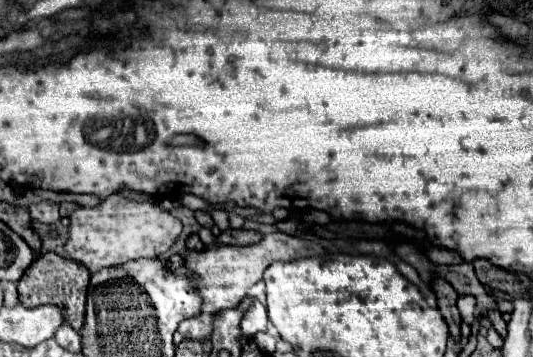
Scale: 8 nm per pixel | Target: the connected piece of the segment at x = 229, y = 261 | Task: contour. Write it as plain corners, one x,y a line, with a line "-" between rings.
270,233
262,237
260,243
248,245
248,247
234,247
234,245
218,245
216,249
204,249
204,251
190,251
184,253
184,265
188,269
188,275
194,279
194,287
202,297
202,309
200,315
192,319
184,319
178,327
178,331
184,337
190,339
206,339
214,329
214,315
222,309
234,309
246,299
250,287
262,279
262,273
272,261
294,261
310,255
320,255
322,249
318,245
310,247
308,253
308,241
298,239
286,233

